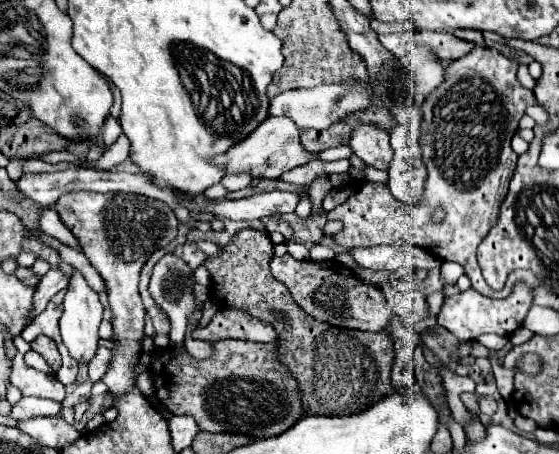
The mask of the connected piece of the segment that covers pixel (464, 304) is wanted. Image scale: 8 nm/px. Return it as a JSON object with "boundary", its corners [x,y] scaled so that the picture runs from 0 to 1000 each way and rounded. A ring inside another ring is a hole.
{"boundary":[[[925,621],[918,643],[900,656],[900,661],[882,661],[871,656],[857,643],[850,643],[846,634],[835,643],[821,643],[810,652],[800,652],[789,687],[785,687],[785,718],[800,722],[803,731],[810,731],[821,749],[835,753],[835,749],[850,749],[860,736],[893,736],[893,740],[911,740],[918,736],[939,705],[946,678],[953,670],[953,634],[943,630],[939,621]]]}

